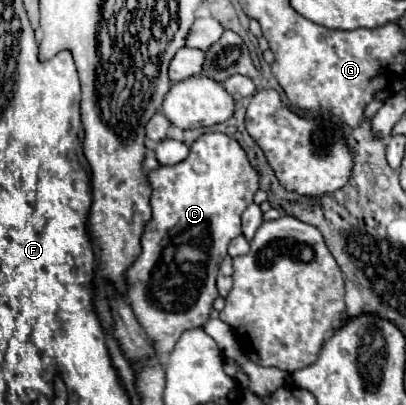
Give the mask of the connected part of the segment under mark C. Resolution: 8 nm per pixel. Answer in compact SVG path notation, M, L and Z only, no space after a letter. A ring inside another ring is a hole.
M220 132L202 134L190 146L190 156L182 164L160 166L148 174L148 180L152 186L152 220L142 234L142 254L128 270L128 302L146 336L154 342L156 352L170 354L184 330L202 326L208 320L212 302L218 296L218 266L228 254L230 240L242 232L240 216L260 188L260 180L240 142Z

